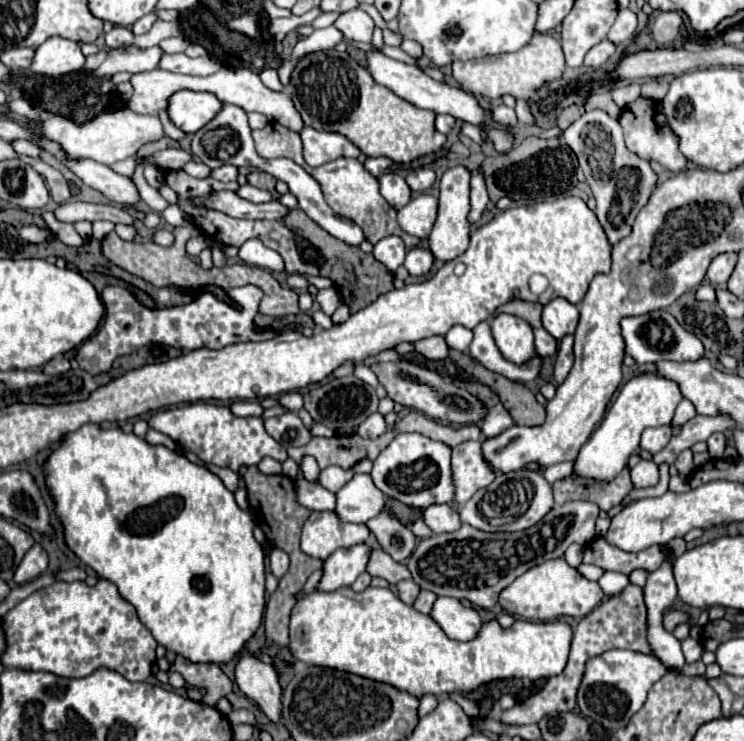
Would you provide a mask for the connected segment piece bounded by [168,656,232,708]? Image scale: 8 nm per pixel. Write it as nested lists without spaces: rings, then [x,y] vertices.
[[[180,656],[170,664],[168,672],[178,672],[186,680],[186,684],[194,688],[206,688],[208,706],[216,708],[218,700],[232,692],[232,680],[220,670],[220,666],[212,664],[192,664]]]

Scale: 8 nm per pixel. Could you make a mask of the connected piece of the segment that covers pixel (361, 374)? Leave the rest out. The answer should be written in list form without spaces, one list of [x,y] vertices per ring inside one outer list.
[[[360,364],[360,366],[356,366],[354,368],[354,374],[360,378],[360,380],[364,380],[366,384],[370,384],[370,386],[378,386],[378,380],[376,380],[376,374],[366,366],[366,364]]]

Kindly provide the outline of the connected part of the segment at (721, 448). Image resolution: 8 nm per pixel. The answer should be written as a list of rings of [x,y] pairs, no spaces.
[[[722,433],[712,434],[708,440],[708,453],[711,459],[722,459],[726,448],[726,438]]]

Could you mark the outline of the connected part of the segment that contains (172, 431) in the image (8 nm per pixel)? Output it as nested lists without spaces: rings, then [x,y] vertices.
[[[208,402],[172,406],[152,414],[148,418],[148,426],[170,436],[174,442],[188,446],[188,450],[194,452],[202,462],[214,464],[214,466],[226,466],[234,472],[240,472],[240,468],[246,468],[246,466],[254,466],[266,456],[276,458],[278,462],[284,462],[288,458],[286,448],[282,448],[264,430],[262,418],[256,418],[256,416],[238,418],[230,412],[228,406],[218,406]]]

